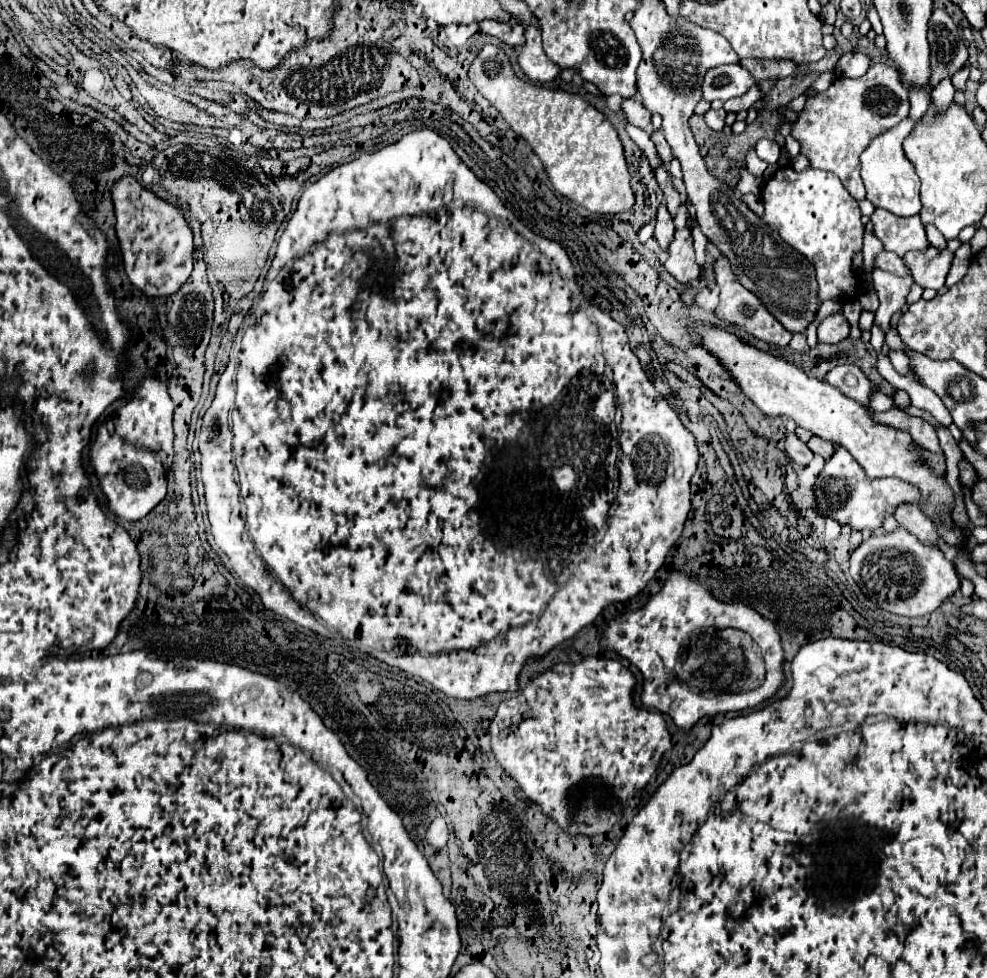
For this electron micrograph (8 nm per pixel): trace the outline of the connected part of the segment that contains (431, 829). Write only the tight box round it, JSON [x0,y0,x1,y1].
[426,817,448,849]

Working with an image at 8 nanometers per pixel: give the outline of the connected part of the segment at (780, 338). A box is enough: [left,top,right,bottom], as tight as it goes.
[714,257,792,347]

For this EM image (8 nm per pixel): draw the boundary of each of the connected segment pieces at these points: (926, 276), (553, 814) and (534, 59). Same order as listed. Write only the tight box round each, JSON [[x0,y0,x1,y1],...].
[[904,247,954,291],[490,657,672,837],[518,27,558,81]]

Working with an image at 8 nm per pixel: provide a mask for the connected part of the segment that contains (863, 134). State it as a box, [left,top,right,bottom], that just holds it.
[792,63,908,199]

